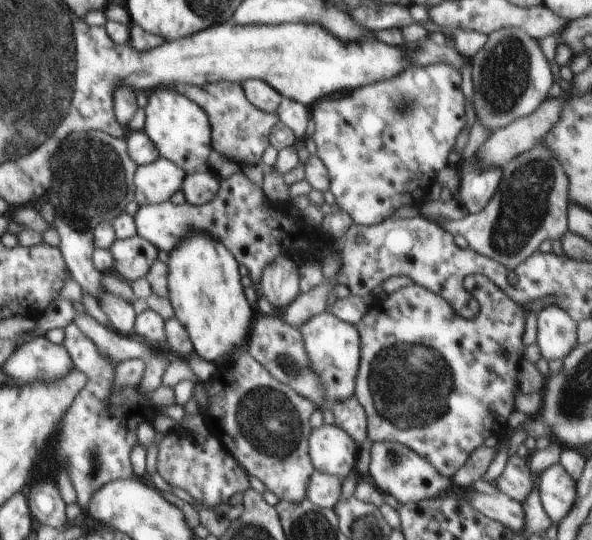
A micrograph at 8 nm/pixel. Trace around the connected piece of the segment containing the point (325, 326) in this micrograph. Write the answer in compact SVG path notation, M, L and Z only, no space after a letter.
M322 312L311 317L298 329L305 339L305 348L309 353L311 366L325 385L325 403L320 410L330 410L334 402L354 396L355 379L361 356L361 341L357 327L338 319L330 312Z

